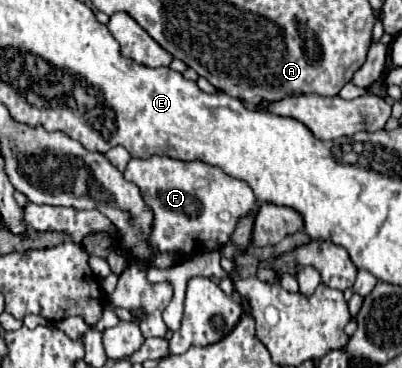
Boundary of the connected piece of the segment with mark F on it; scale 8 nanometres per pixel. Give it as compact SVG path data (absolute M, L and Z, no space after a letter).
M151 156L149 160L131 158L123 174L125 180L139 186L147 206L155 214L151 244L161 252L177 250L183 258L223 248L237 220L255 206L255 194L249 184L205 162L183 162L169 156Z

